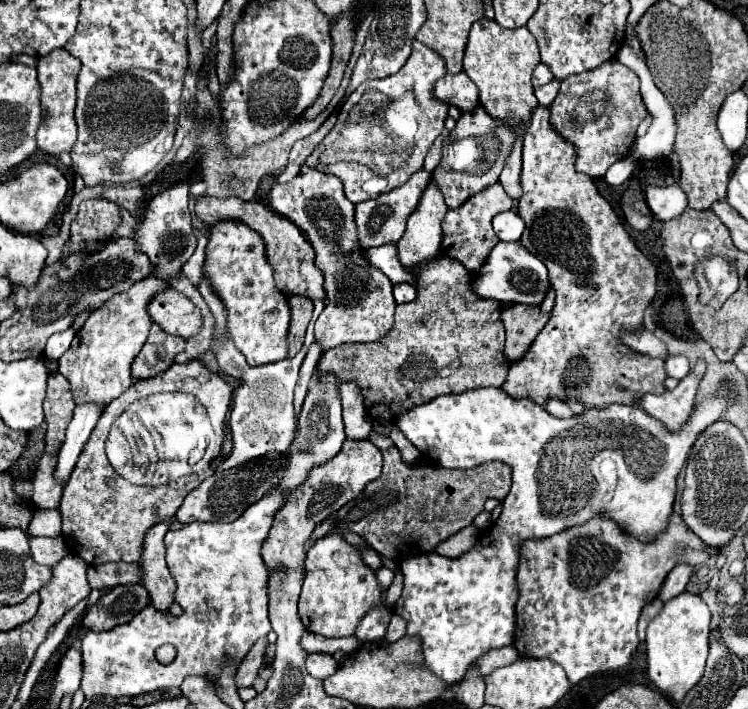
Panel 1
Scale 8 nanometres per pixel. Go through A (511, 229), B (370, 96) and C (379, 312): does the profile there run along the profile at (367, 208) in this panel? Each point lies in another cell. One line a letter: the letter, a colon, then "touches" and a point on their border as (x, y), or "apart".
A: apart
B: touches (390, 189)
C: touches (356, 230)

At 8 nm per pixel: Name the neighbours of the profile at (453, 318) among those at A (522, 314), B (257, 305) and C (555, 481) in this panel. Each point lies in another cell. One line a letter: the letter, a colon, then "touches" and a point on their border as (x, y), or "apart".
A: touches (504, 335)
B: apart
C: touches (445, 394)

